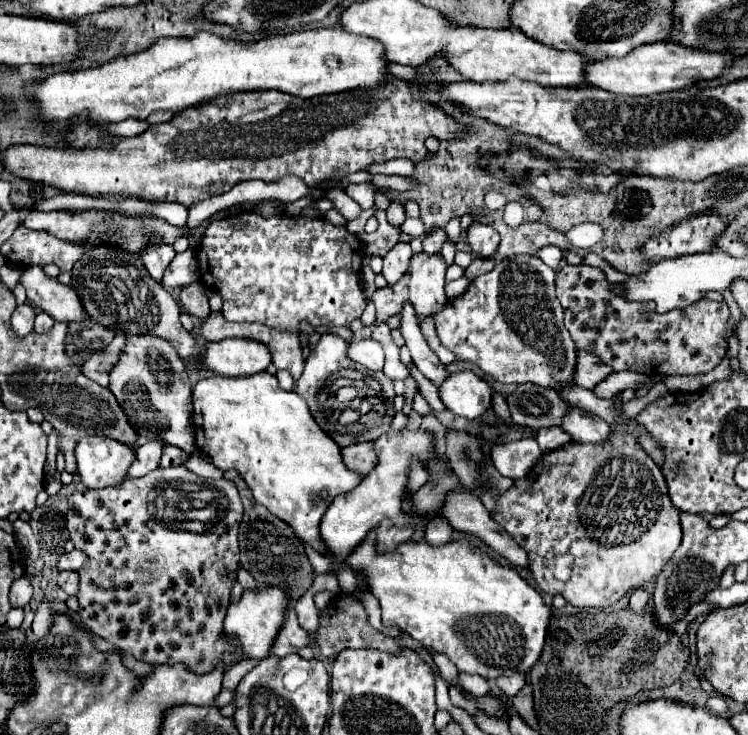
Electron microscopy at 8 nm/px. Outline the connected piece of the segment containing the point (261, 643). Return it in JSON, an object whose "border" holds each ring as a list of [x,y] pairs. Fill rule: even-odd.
{"border":[[[266,587],[260,591],[244,591],[242,599],[236,603],[230,603],[230,607],[228,607],[224,631],[228,635],[238,635],[246,657],[264,659],[272,647],[274,635],[280,629],[280,623],[284,621],[284,611],[286,611],[288,603],[290,603],[290,599],[278,587]]]}

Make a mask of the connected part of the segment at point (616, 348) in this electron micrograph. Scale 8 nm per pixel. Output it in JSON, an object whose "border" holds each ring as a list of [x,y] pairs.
{"border":[[[566,265],[556,275],[556,295],[564,307],[564,323],[570,331],[578,349],[596,353],[602,363],[610,365],[614,371],[640,371],[640,373],[658,373],[658,375],[698,375],[712,371],[724,357],[728,341],[724,331],[728,327],[730,309],[722,301],[700,301],[682,311],[670,311],[664,315],[640,315],[640,305],[626,301],[622,295],[614,295],[610,283],[604,279],[604,273],[590,265]]]}

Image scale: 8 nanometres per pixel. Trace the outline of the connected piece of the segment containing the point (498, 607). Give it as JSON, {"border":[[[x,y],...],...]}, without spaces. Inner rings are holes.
{"border":[[[370,531],[370,535],[354,547],[354,555],[346,559],[346,565],[350,565],[352,571],[362,571],[362,575],[366,575],[370,593],[380,601],[384,627],[404,629],[424,647],[444,653],[458,671],[476,673],[494,681],[500,675],[512,675],[518,671],[528,673],[542,653],[552,613],[544,605],[540,593],[532,589],[516,569],[500,565],[482,549],[470,547],[466,539],[450,541],[440,547],[430,545],[426,539],[408,539],[402,547],[396,547],[396,551],[378,555],[378,551],[374,551],[374,531]]]}

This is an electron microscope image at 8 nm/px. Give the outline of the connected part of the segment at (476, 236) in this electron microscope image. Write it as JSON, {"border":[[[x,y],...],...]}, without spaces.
{"border":[[[474,223],[468,229],[468,235],[466,237],[468,237],[468,243],[472,247],[472,253],[476,257],[492,259],[496,255],[496,249],[498,249],[498,243],[500,243],[500,235],[498,235],[498,231],[494,227]]]}

